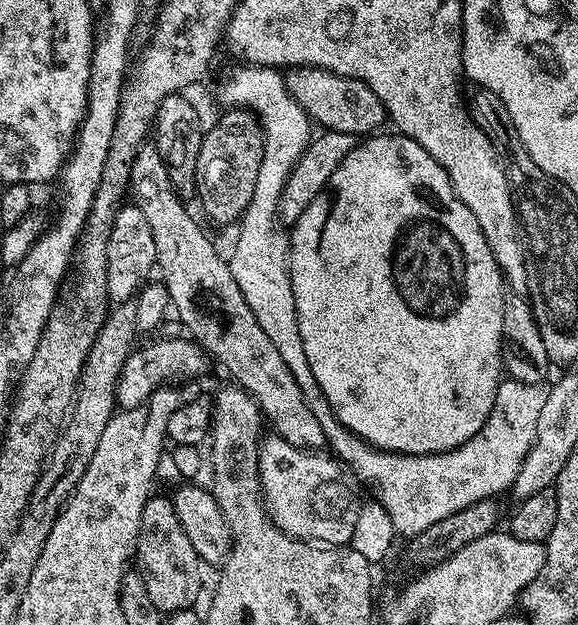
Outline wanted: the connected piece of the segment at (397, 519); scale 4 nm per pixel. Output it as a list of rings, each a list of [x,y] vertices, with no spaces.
[[[241,67],[245,69],[237,69],[230,77],[229,82],[221,89],[221,101],[225,107],[244,107],[256,120],[261,127],[261,136],[265,138],[263,143],[263,157],[261,159],[261,166],[259,167],[259,179],[255,183],[255,195],[251,199],[251,203],[245,208],[245,215],[239,222],[241,230],[237,233],[237,242],[233,245],[233,257],[228,258],[231,271],[235,275],[235,283],[239,283],[239,291],[243,291],[243,299],[247,299],[247,307],[251,307],[251,311],[255,311],[255,319],[259,319],[259,327],[263,327],[267,339],[271,339],[271,344],[279,351],[280,358],[283,363],[287,363],[287,371],[291,371],[291,375],[295,377],[295,383],[299,385],[303,393],[303,399],[307,399],[307,407],[311,407],[312,414],[315,419],[319,419],[319,427],[323,427],[323,435],[325,436],[325,445],[330,449],[332,456],[336,457],[338,461],[344,463],[349,472],[353,474],[354,478],[359,482],[360,488],[372,500],[377,501],[382,507],[383,511],[387,511],[387,515],[391,515],[391,523],[395,527],[395,531],[402,538],[408,539],[419,535],[423,531],[427,531],[427,527],[431,527],[431,523],[439,523],[439,519],[447,519],[447,515],[455,515],[455,511],[463,511],[463,507],[471,507],[471,503],[479,503],[479,499],[487,499],[488,497],[497,497],[501,492],[512,490],[515,483],[515,475],[519,475],[519,467],[523,467],[523,459],[527,459],[527,451],[531,451],[531,443],[535,439],[535,427],[539,427],[539,411],[543,411],[543,403],[547,403],[547,395],[549,389],[541,385],[524,385],[512,379],[502,379],[497,385],[497,394],[495,395],[495,403],[491,415],[487,419],[487,423],[478,431],[471,439],[467,439],[467,443],[463,443],[457,449],[452,449],[446,453],[434,453],[427,457],[410,457],[399,453],[387,453],[382,449],[374,449],[373,446],[362,440],[361,437],[356,437],[353,432],[347,427],[343,427],[343,423],[339,423],[339,419],[333,411],[331,405],[327,403],[327,399],[323,395],[323,391],[319,387],[319,383],[315,383],[315,375],[311,375],[311,367],[307,367],[307,354],[303,352],[303,339],[299,339],[299,319],[295,311],[295,295],[291,291],[291,279],[289,278],[289,233],[283,231],[279,224],[278,205],[280,203],[281,192],[284,190],[284,185],[288,181],[289,173],[295,168],[297,160],[304,154],[311,142],[311,134],[309,135],[309,128],[311,122],[308,115],[303,111],[303,107],[299,107],[299,103],[295,103],[295,99],[287,91],[285,86],[284,76],[276,68],[273,67]]]

